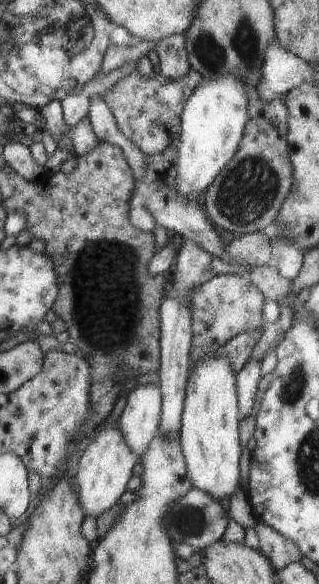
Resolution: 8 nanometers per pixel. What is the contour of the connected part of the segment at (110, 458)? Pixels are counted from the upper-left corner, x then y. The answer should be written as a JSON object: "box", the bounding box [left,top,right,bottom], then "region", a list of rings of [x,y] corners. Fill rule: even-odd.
{"box":[74,420,141,518],"region":[[[118,420],[108,422],[104,428],[98,430],[79,458],[78,469],[74,474],[78,484],[79,503],[84,513],[96,518],[118,503],[120,496],[126,491],[128,480],[133,476],[134,465],[140,460],[141,456],[128,446]]]}

